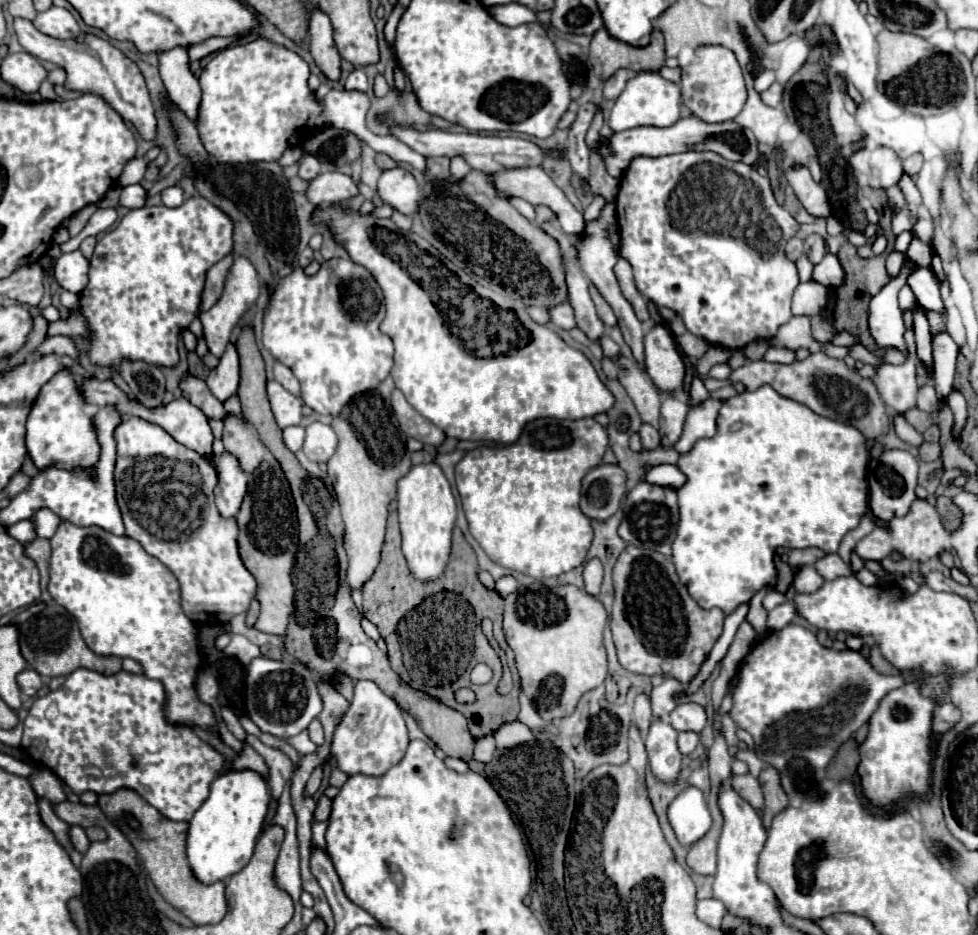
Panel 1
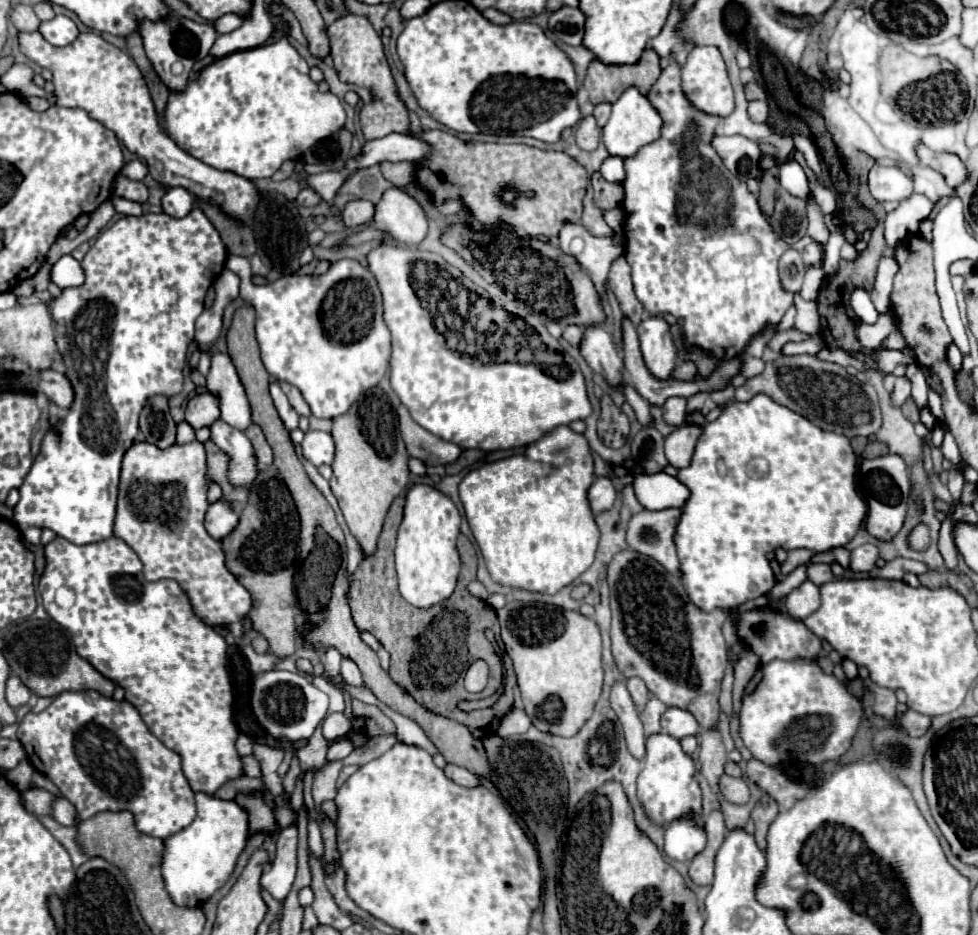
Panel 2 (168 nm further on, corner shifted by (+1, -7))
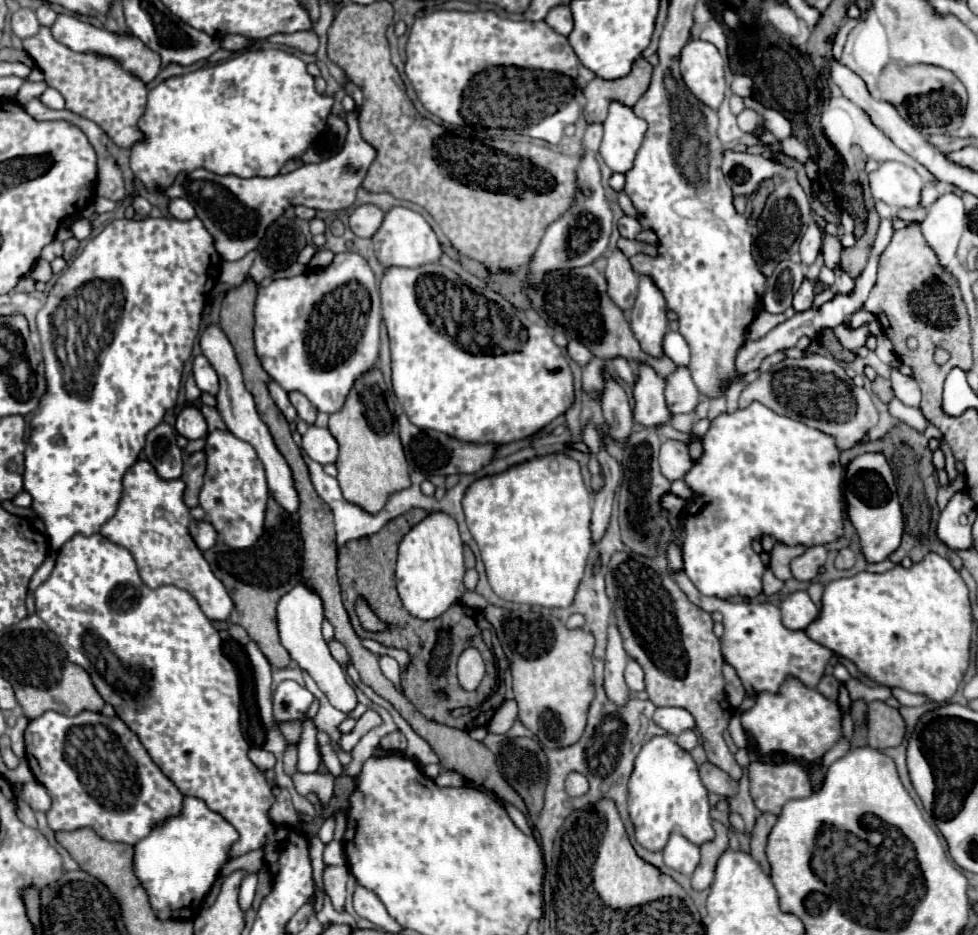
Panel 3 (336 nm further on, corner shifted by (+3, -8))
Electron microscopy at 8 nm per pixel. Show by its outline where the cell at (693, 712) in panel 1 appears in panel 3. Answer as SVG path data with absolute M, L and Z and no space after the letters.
M657 708L653 720L657 726L661 726L667 734L673 736L679 736L681 732L695 728L695 718L685 708Z

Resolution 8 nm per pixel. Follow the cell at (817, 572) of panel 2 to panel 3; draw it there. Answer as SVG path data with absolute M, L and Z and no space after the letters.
M807 546L801 556L791 560L793 578L799 582L811 582L817 576L819 568L825 564L825 558L827 558L825 546Z

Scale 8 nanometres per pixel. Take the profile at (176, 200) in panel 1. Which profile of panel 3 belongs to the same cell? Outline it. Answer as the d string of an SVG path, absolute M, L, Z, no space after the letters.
M175 198L175 200L171 200L171 204L169 204L169 212L171 212L177 220L191 220L191 218L195 218L195 210L193 210L193 206L191 206L187 200L183 200L183 198Z

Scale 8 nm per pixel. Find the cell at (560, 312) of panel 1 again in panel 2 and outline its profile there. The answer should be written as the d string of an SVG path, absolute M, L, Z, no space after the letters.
M567 325L567 327L563 329L563 337L565 337L573 347L577 347L579 341L581 341L581 337L583 337L583 331L585 331L583 325Z

